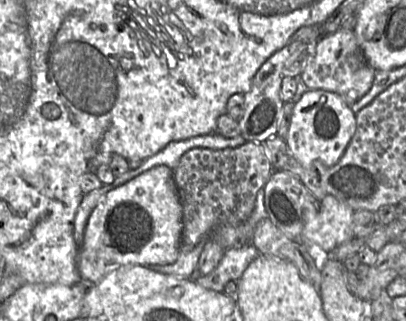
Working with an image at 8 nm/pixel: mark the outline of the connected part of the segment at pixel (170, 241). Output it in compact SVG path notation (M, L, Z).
M165 165L155 166L110 190L99 200L88 218L84 240L79 251L77 265L82 281L87 284L95 284L123 266L174 263L181 250L182 230L183 208L173 178L173 171Z

